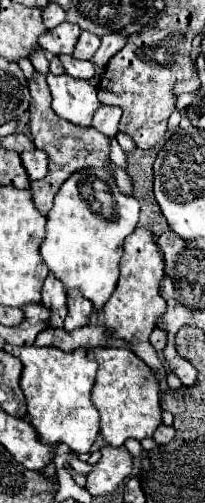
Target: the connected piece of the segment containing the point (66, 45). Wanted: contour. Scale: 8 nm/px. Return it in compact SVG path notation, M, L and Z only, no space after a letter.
M62 22L60 26L48 30L38 42L40 42L40 46L44 50L52 52L54 56L58 56L58 54L72 54L78 36L80 36L80 28L78 26L74 26L70 22Z

